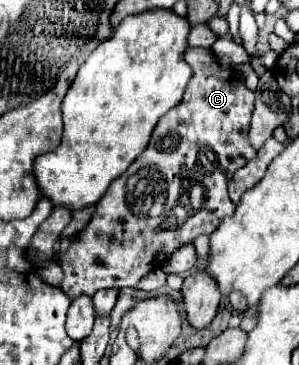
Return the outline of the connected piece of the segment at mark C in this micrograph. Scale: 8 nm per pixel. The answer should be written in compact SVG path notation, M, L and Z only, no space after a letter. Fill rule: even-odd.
M188 48L184 60L192 66L194 74L186 86L182 102L160 118L148 148L120 178L110 184L106 194L98 200L88 226L74 234L70 248L60 254L60 266L64 270L64 282L60 288L70 298L78 298L82 294L94 296L94 292L104 288L120 290L136 286L142 276L160 268L176 248L194 242L200 234L212 234L218 228L218 222L236 210L236 204L230 202L228 196L228 182L234 170L242 168L256 154L248 142L254 92L248 90L240 78L234 78L234 74L224 74L210 50Z

